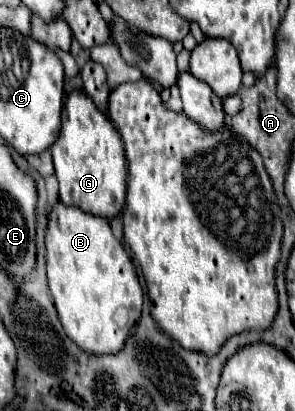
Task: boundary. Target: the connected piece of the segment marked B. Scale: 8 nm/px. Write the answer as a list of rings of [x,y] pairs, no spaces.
[[[58,203],[48,217],[46,231],[46,263],[48,263],[48,285],[58,309],[58,317],[64,325],[66,335],[86,353],[108,355],[118,353],[128,339],[128,333],[136,325],[142,313],[142,287],[132,265],[130,255],[126,253],[122,241],[112,235],[110,223],[98,215],[84,213],[76,207],[66,207]]]

